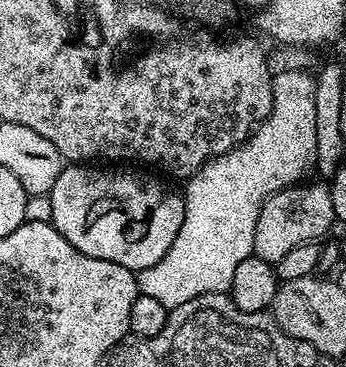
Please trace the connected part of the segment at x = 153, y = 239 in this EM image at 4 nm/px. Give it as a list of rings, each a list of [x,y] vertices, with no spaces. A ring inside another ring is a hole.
[[[66,166],[56,178],[48,193],[51,200],[49,223],[76,250],[92,258],[116,262],[131,270],[141,270],[156,266],[172,246],[180,226],[184,222],[185,199],[169,192],[154,180],[133,176],[130,172],[105,172],[102,166]]]

